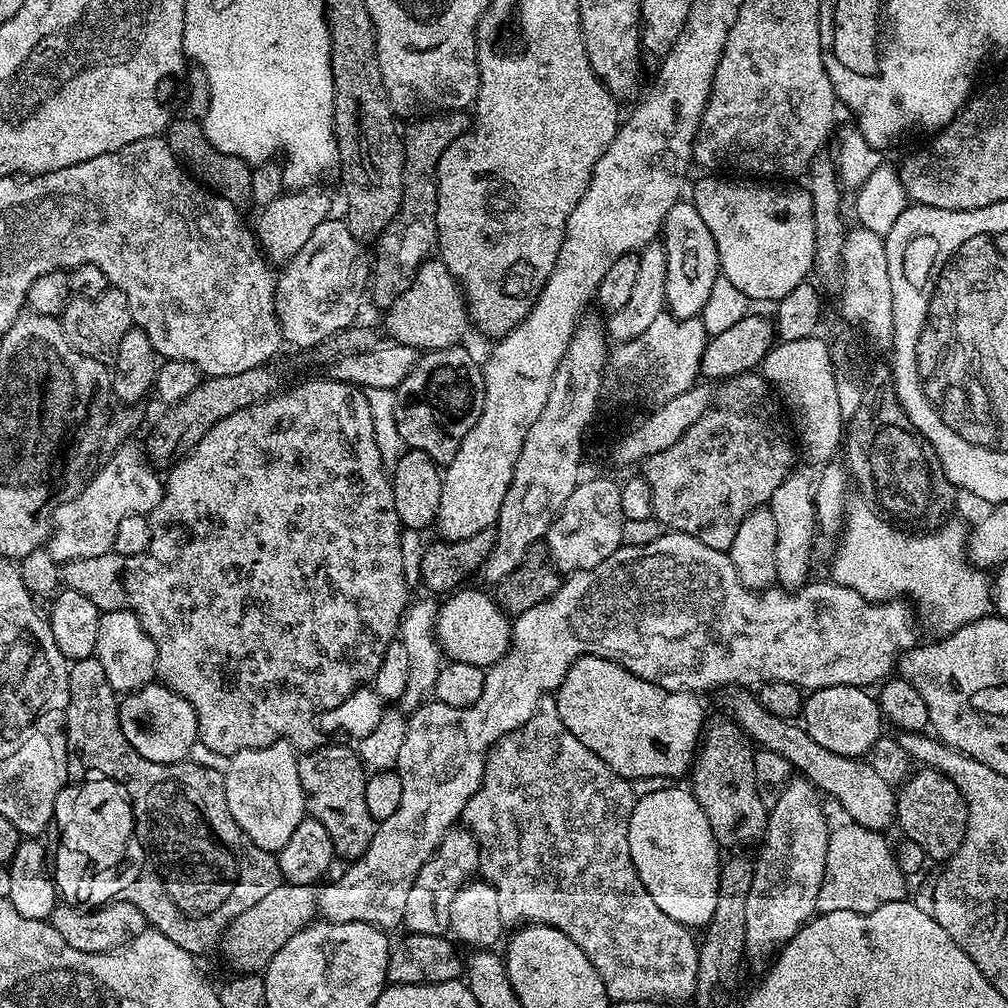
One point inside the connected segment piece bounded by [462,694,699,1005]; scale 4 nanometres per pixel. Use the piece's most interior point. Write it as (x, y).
(552, 820)

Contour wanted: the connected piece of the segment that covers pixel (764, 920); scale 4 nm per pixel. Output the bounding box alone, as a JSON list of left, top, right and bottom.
[744,778,830,965]

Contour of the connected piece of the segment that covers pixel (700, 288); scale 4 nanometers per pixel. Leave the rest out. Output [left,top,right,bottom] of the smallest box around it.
[662,202,722,318]

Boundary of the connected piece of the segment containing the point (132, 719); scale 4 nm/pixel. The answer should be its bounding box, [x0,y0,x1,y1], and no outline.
[118,682,198,764]

